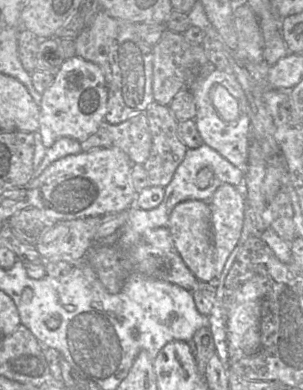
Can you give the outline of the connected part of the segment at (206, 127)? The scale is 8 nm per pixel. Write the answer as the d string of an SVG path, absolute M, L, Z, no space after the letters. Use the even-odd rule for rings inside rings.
M213 68L190 91L192 92L196 109L193 120L202 142L219 153L234 166L243 168L247 161L248 146L251 140L251 123L247 114L246 97L236 76L232 73L223 72ZM215 85L223 85L223 87L238 101L238 117L235 120L224 122L213 110L209 92Z

